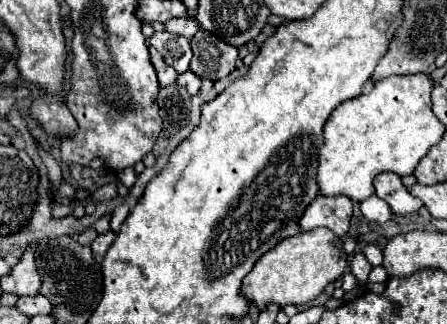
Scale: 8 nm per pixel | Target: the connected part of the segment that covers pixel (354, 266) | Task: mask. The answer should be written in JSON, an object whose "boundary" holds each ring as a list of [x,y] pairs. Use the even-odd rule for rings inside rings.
{"boundary":[[[355,252],[353,258],[351,258],[351,274],[357,278],[359,284],[365,284],[367,278],[369,278],[369,272],[371,272],[371,264],[367,262],[367,258],[361,254],[361,252]]]}

